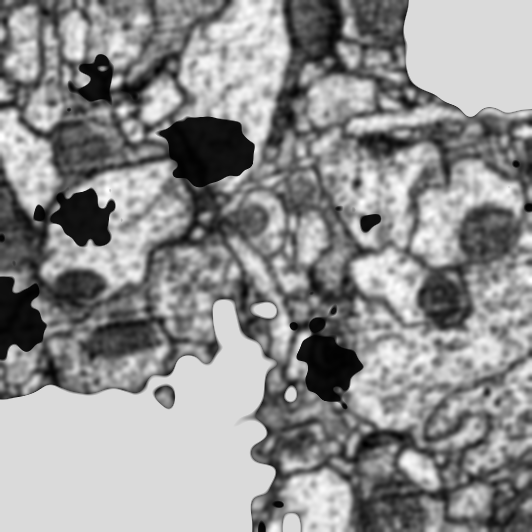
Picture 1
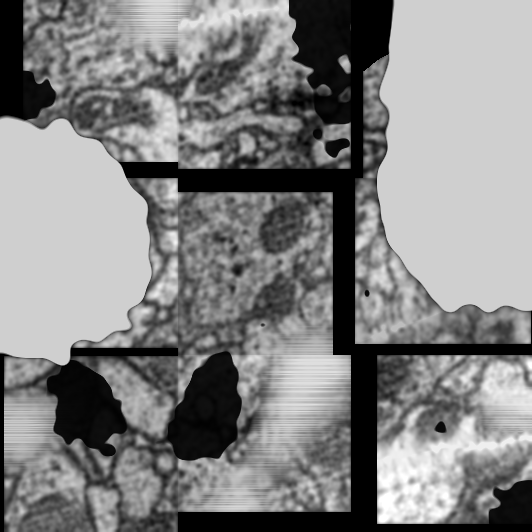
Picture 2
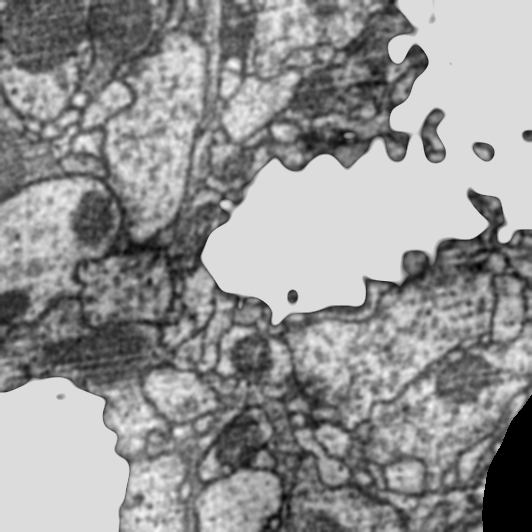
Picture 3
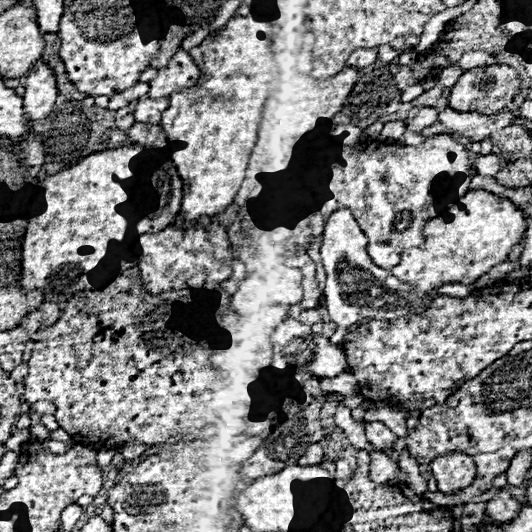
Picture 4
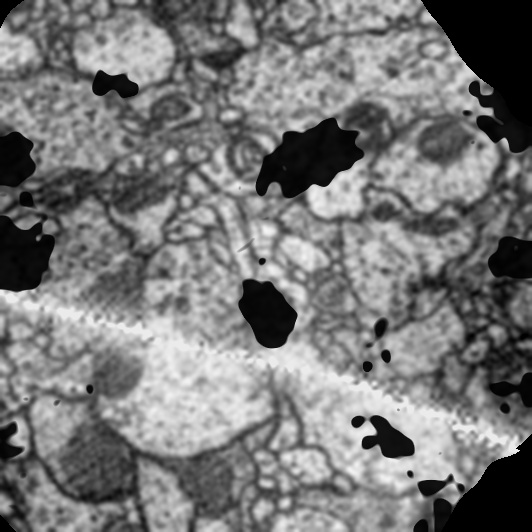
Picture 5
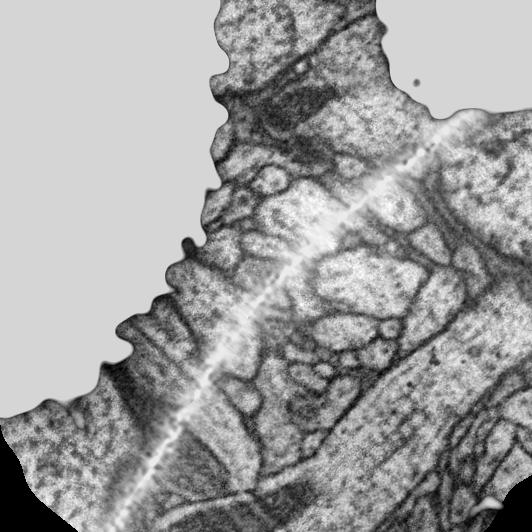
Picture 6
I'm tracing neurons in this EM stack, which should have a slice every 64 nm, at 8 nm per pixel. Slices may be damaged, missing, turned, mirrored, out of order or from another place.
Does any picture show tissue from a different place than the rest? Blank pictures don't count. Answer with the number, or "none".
6

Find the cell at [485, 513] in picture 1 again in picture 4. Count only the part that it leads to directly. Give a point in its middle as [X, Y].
[454, 471]

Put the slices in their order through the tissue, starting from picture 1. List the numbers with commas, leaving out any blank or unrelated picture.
1, 5, 2, 3, 4

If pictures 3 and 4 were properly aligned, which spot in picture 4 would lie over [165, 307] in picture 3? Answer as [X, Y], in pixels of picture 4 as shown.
[228, 281]

